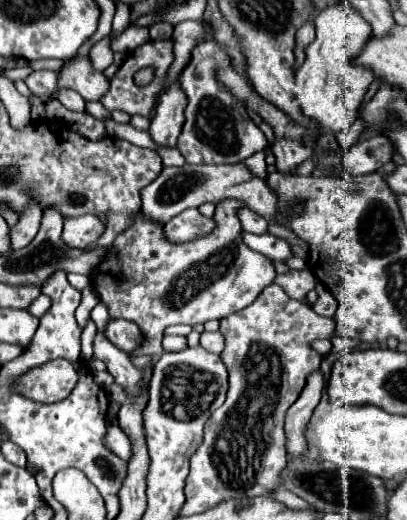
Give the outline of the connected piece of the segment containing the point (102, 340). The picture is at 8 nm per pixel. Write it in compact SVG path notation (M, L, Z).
M100 333L94 337L92 345L94 345L94 357L106 363L116 383L128 387L128 391L140 391L140 371L132 365L128 353L120 351L118 347L112 347L112 343L108 343L108 339Z

